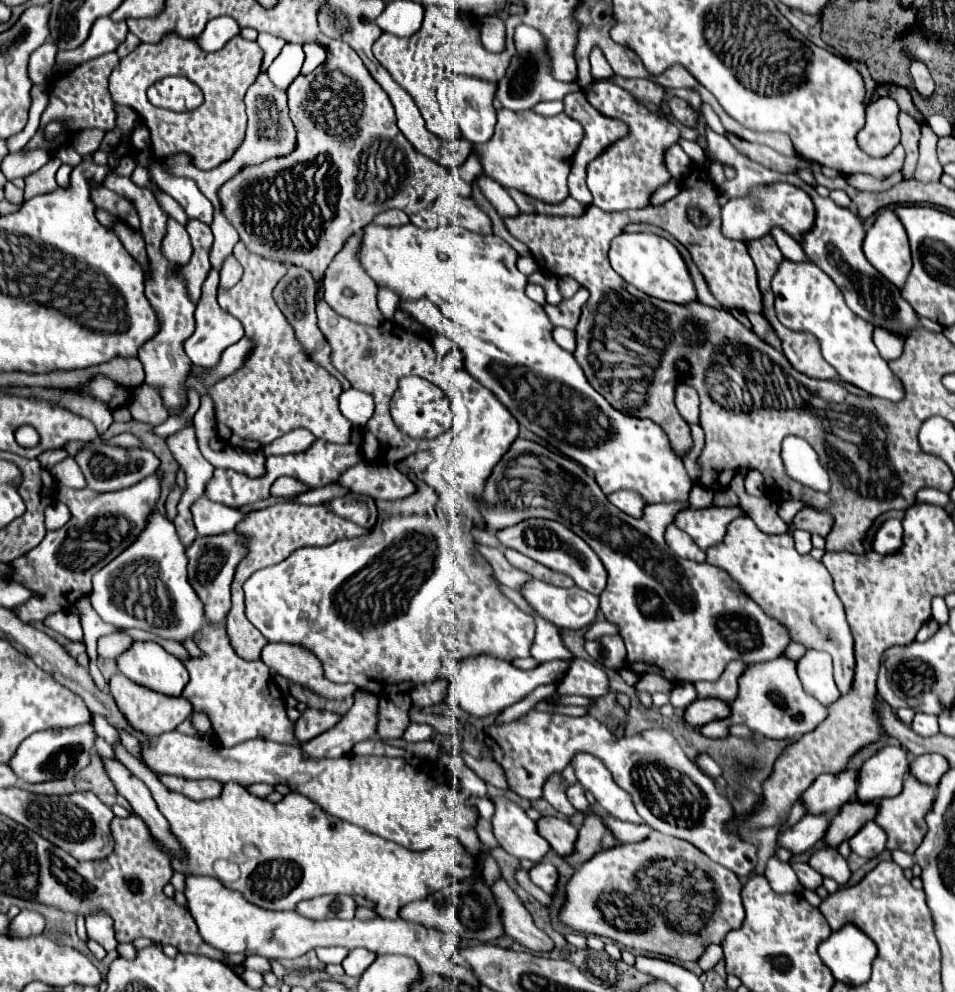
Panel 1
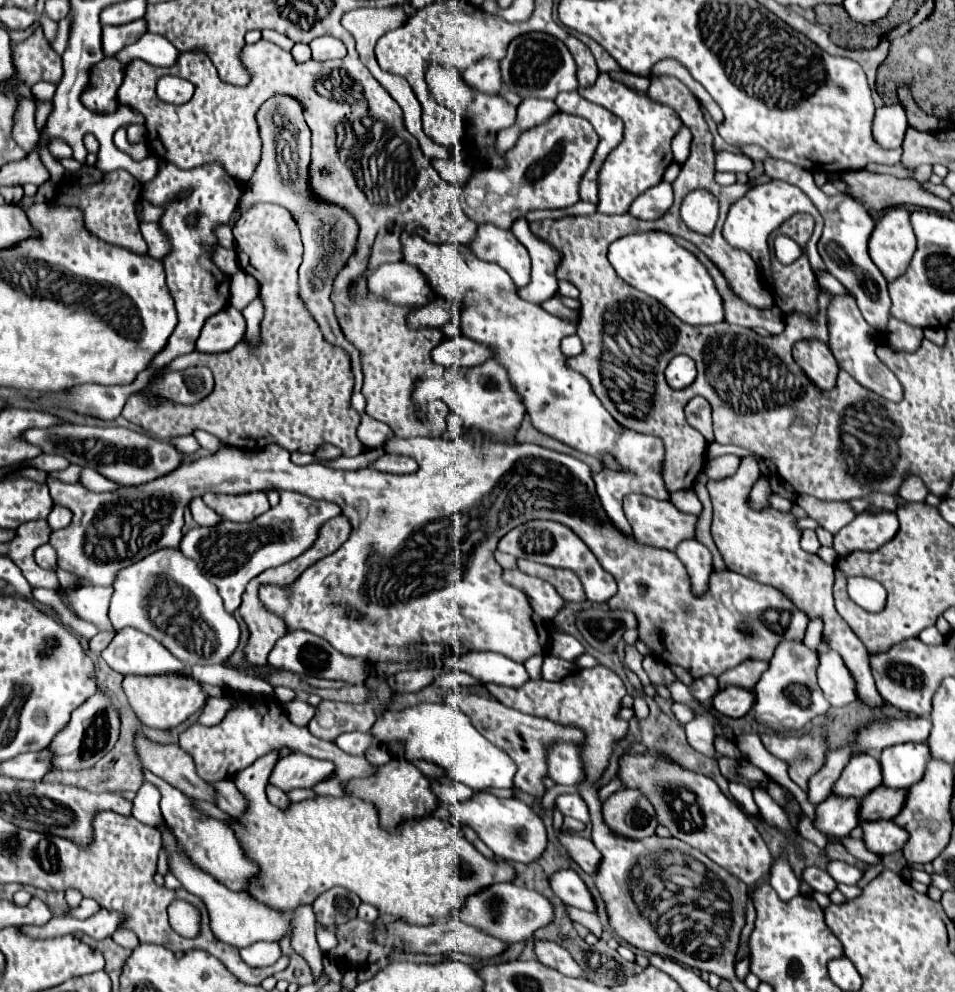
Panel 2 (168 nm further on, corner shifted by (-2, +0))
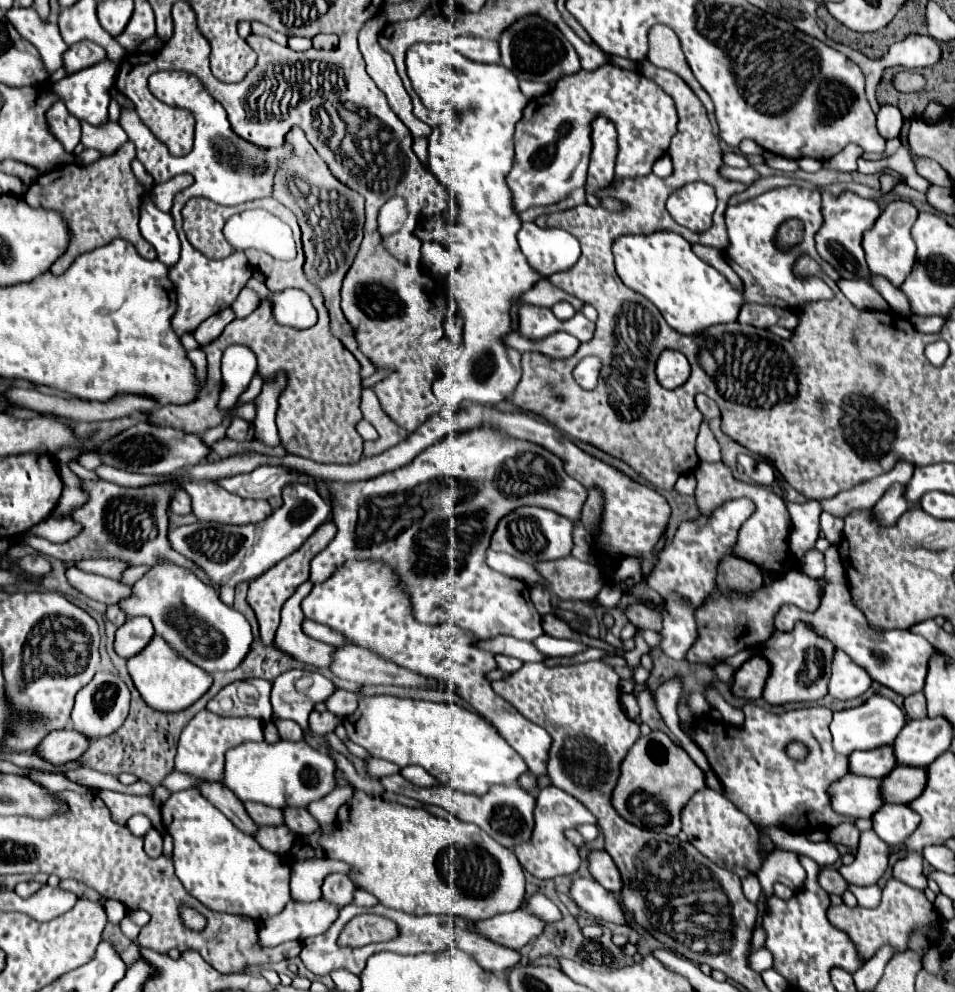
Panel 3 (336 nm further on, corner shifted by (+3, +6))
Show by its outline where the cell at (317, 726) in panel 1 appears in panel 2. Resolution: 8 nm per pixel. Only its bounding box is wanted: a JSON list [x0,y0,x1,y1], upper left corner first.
[307,675,391,741]

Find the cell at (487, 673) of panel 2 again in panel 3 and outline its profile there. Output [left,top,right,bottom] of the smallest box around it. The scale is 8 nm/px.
[496,655,522,675]

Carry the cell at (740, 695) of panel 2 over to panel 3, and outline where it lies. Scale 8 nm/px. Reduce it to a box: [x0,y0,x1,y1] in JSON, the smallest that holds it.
[732,657,770,699]

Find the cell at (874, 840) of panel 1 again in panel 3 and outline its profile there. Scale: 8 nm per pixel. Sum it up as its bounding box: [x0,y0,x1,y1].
[872,805,920,845]

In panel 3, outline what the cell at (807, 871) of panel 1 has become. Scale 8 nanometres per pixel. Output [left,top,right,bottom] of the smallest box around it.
[818,867,848,895]

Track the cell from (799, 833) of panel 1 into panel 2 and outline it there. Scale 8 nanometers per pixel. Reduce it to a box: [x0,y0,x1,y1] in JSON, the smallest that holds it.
[815,793,861,839]

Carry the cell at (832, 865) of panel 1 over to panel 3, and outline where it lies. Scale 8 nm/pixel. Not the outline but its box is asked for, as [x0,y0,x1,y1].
[838,831,888,885]

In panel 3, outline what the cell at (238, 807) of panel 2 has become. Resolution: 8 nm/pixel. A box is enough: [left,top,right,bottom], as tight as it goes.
[244,801,282,825]

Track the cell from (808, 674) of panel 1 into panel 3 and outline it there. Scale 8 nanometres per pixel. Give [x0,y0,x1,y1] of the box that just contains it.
[828,651,872,699]

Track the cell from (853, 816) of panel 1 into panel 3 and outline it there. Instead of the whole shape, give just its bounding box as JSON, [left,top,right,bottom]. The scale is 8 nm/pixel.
[880,767,926,805]

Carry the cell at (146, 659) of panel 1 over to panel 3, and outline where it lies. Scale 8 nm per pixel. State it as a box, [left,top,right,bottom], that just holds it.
[114,617,154,659]

